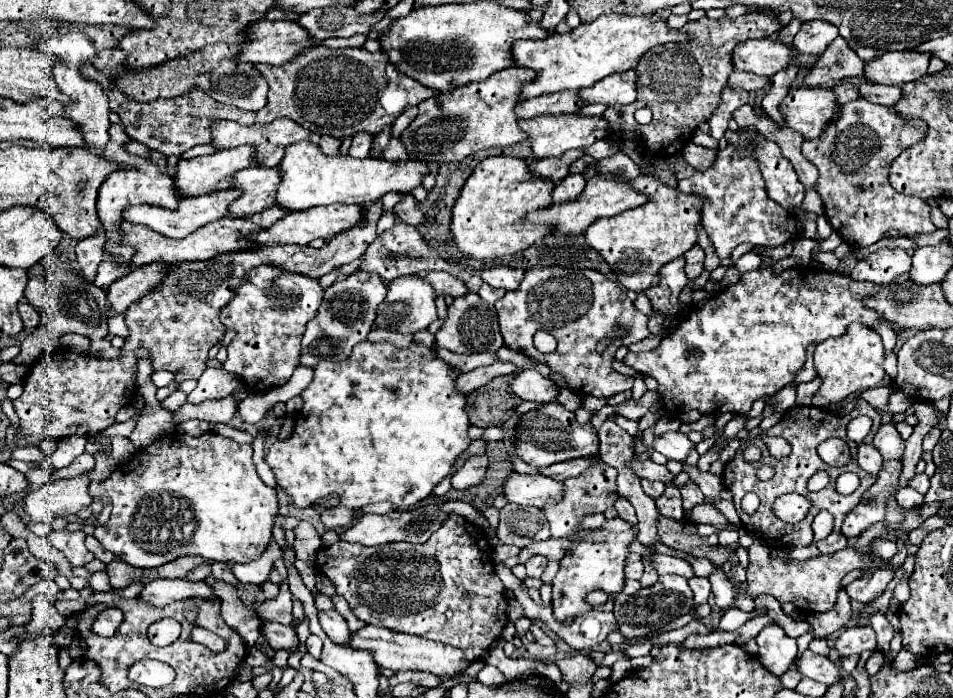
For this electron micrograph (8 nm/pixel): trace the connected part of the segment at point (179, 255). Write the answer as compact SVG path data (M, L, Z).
M223 217L223 219L217 219L213 223L207 223L183 239L171 239L171 237L165 237L161 233L149 231L147 227L137 227L133 223L123 223L123 221L119 223L119 227L121 227L121 245L129 245L135 249L135 255L129 261L133 265L181 263L181 261L211 259L213 255L217 255L221 251L237 251L241 247L253 247L255 243L247 241L245 235L253 233L253 231L261 231L259 225L245 221L245 219L237 219L237 217Z

